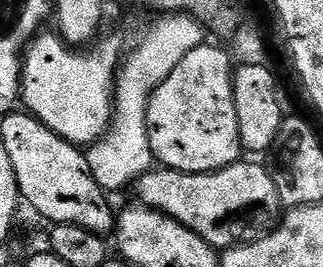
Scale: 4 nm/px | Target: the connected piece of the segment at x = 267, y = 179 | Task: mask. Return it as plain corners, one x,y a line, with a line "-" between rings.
237,162
220,172
176,172
165,167
145,172
134,185
137,201
194,230
211,248
249,244
277,227
282,205
267,167
244,163

